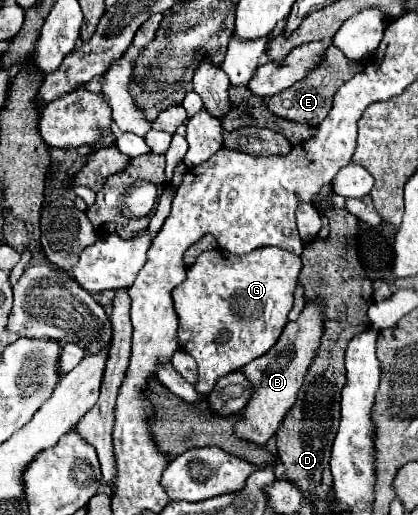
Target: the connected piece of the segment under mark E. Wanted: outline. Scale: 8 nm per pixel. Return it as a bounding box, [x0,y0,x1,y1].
[269,45,365,127]

